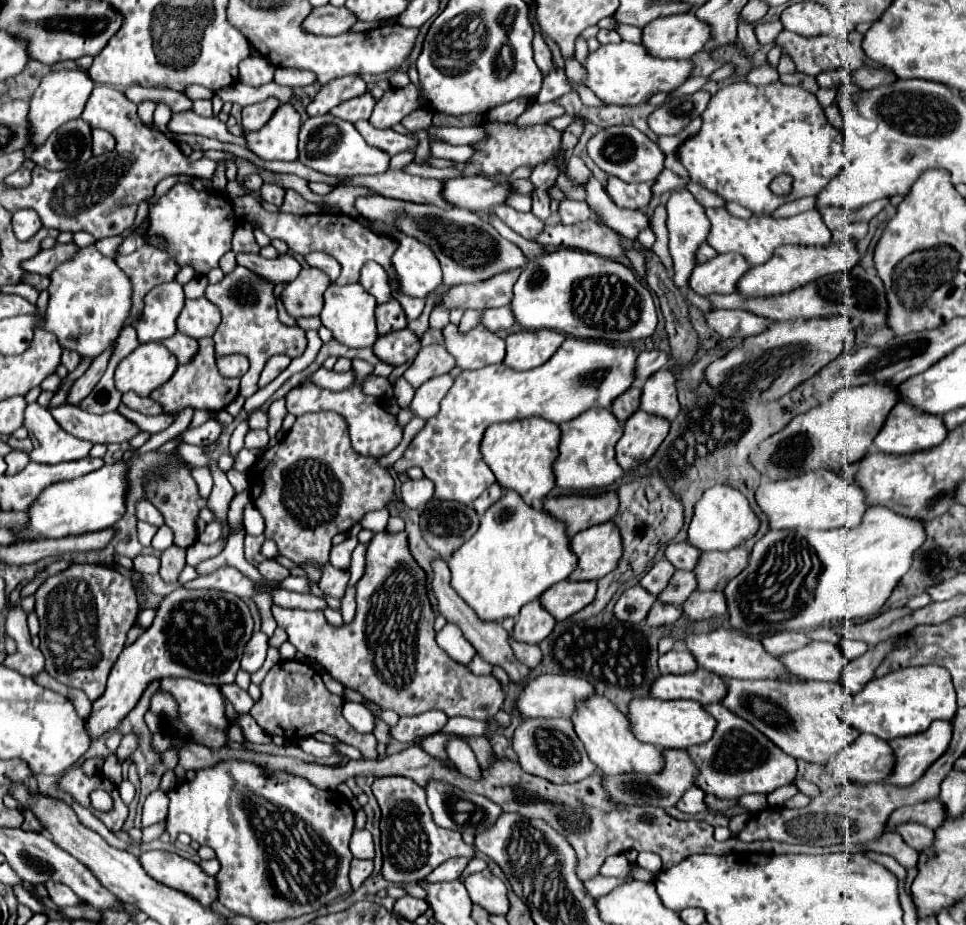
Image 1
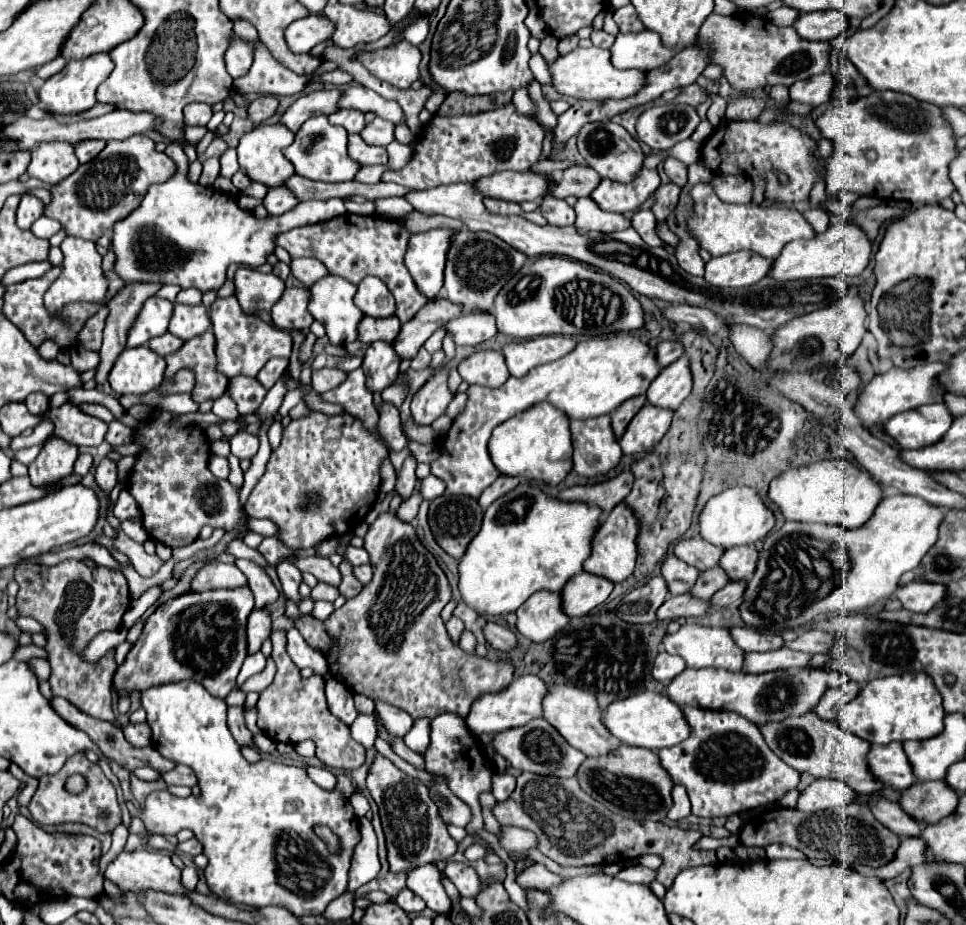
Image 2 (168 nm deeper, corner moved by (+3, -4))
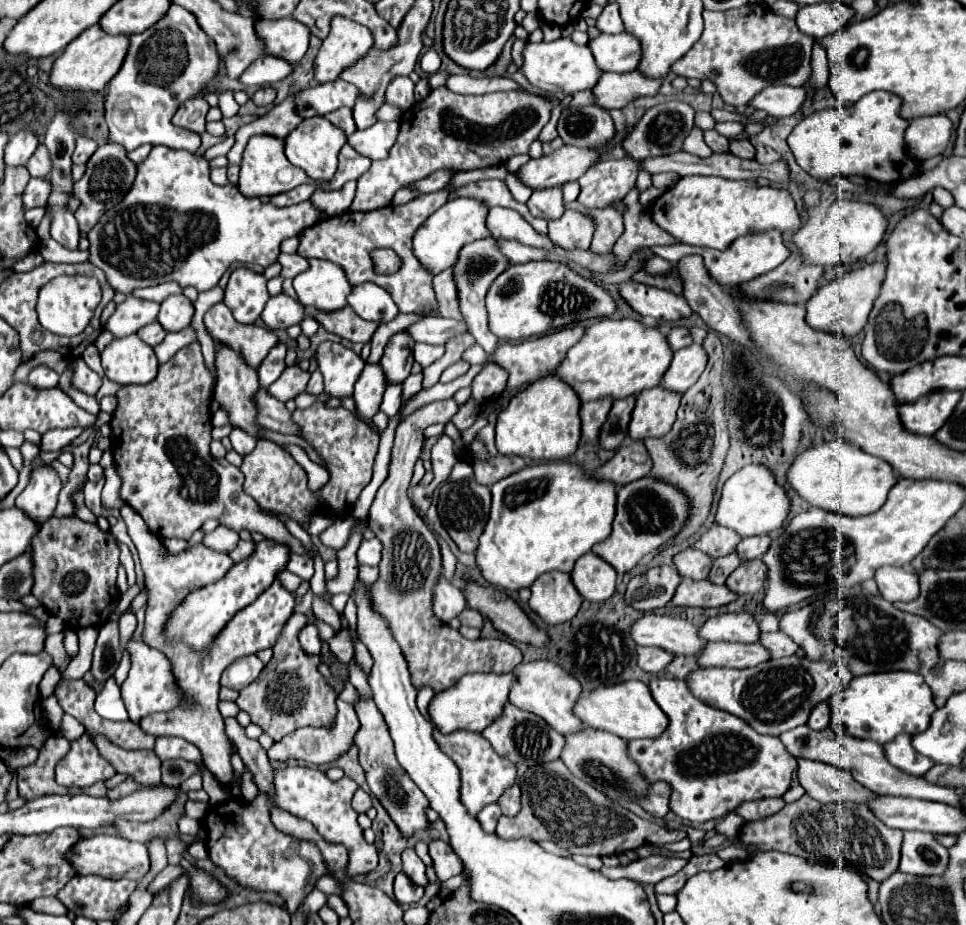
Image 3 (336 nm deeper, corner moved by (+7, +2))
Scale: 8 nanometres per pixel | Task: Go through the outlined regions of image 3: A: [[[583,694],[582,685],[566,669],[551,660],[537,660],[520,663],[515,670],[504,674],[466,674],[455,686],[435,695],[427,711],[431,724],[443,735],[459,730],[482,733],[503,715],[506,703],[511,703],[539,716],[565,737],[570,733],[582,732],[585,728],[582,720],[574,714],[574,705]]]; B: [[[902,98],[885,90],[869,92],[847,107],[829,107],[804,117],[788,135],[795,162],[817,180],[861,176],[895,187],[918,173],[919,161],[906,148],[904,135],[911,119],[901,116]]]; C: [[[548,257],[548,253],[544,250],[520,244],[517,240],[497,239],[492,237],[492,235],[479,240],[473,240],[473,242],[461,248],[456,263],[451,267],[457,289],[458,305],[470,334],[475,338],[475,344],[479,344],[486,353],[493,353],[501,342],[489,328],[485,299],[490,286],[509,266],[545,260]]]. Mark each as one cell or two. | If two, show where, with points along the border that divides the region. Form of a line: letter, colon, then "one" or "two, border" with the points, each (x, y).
A: two, border (513, 670), (517, 681), (509, 690), (509, 702)
B: one
C: two, border (498, 239), (498, 248), (506, 256), (510, 265)

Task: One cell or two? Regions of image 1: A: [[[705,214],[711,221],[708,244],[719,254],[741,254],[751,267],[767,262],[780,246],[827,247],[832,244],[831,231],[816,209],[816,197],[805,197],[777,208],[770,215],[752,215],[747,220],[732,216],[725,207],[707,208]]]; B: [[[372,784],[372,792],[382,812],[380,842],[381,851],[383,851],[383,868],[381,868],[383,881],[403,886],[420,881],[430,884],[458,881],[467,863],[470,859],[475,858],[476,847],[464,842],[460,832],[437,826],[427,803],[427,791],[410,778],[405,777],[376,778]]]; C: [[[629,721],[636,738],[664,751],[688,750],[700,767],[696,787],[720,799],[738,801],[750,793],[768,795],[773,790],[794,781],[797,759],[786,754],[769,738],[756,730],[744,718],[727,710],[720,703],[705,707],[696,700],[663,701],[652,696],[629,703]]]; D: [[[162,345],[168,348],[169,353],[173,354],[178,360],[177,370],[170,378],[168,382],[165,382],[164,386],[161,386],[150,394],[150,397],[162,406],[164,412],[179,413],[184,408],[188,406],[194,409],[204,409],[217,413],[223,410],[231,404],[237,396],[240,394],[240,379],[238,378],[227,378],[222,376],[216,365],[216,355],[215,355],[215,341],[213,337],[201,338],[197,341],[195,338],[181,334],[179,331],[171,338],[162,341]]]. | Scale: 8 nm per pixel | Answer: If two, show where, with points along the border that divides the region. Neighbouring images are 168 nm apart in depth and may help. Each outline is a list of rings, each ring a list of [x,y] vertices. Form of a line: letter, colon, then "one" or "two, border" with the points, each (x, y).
A: two, border (815, 209), (811, 208), (785, 217), (773, 217), (770, 215)
B: two, border (469, 859), (463, 856), (450, 858), (429, 873), (424, 880)
C: two, border (704, 707), (716, 719), (716, 727), (706, 741), (687, 749)
D: two, border (198, 341), (195, 356), (186, 363), (178, 364)

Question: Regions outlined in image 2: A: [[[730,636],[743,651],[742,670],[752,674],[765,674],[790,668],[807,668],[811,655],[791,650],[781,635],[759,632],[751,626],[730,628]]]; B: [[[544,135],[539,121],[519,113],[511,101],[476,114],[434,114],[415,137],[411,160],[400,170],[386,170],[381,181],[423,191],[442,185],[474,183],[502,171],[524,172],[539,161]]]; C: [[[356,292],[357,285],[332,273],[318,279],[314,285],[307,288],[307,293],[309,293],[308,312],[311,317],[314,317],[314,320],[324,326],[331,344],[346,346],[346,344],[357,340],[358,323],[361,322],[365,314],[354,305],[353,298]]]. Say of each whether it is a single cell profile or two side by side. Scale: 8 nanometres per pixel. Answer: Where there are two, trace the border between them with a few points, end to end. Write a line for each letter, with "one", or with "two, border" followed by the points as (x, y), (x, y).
A: two, border (784, 645), (767, 651), (748, 651), (743, 653)
B: one
C: one

